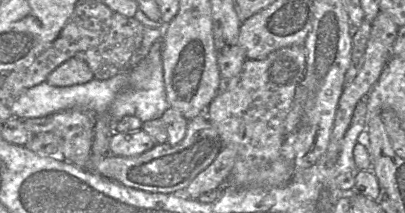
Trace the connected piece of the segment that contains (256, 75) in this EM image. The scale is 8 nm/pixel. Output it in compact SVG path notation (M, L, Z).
M293 45L277 49L262 60L247 59L240 74L225 81L223 89L206 111L223 147L237 152L235 164L223 182L221 192L223 189L284 187L291 181L296 171L294 161L281 154L281 147L287 137L285 119L305 71L305 47Z

